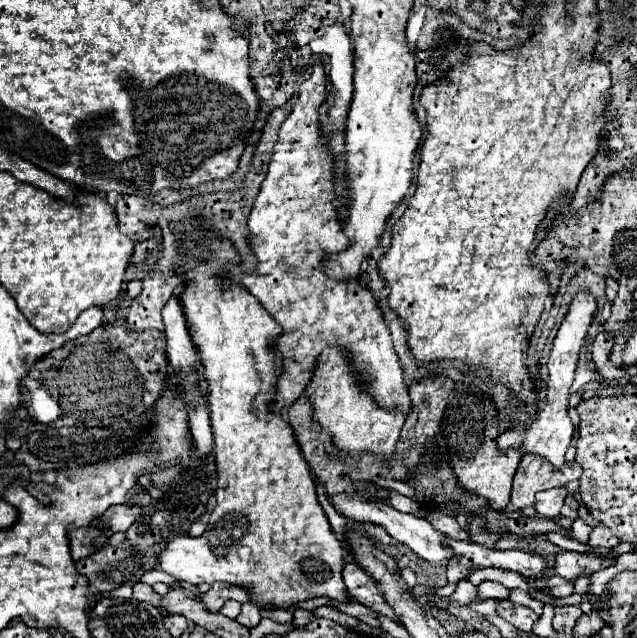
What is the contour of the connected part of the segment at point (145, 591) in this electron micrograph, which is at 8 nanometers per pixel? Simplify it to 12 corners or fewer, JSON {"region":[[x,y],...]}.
{"region":[[146,583],[134,585],[134,599],[160,607],[160,597]]}

